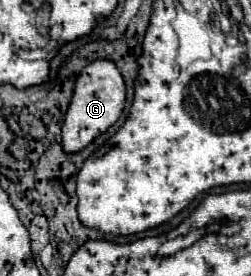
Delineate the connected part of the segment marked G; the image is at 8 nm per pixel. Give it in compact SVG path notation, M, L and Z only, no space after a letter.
M99 59L99 61L89 63L81 71L81 75L77 77L73 99L67 109L65 123L61 127L63 151L77 153L77 151L85 149L95 137L105 133L121 117L123 107L125 107L125 83L123 83L121 71L115 67L115 63L107 61L107 59Z

